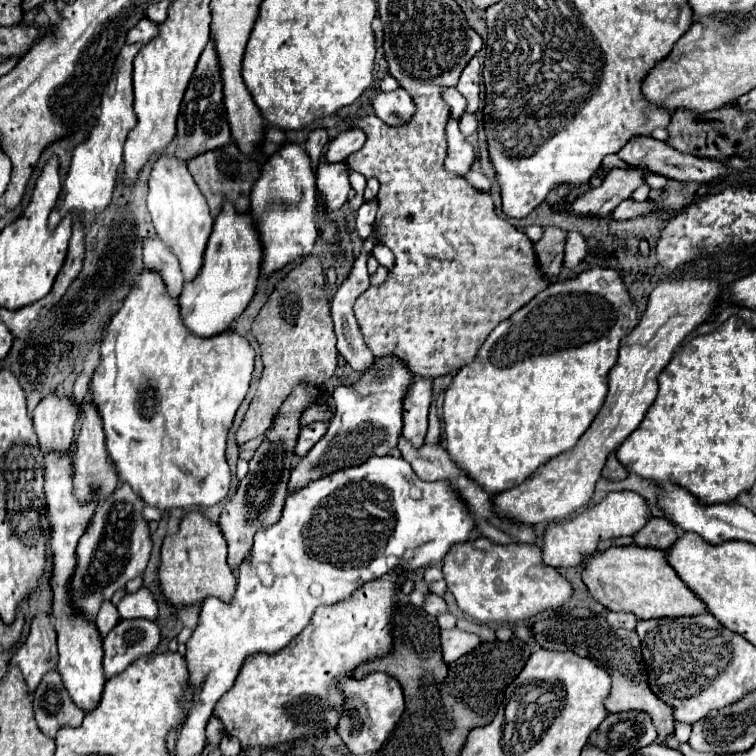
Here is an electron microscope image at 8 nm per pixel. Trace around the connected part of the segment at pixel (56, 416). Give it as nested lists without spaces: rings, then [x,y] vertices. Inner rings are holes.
[[[56,394],[46,396],[34,410],[34,430],[40,442],[42,456],[50,452],[66,452],[74,442],[76,426],[76,406],[68,398],[58,398]]]

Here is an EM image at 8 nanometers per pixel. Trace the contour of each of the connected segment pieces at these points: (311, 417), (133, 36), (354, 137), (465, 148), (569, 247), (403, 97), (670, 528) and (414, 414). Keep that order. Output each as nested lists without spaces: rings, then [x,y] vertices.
[[[313,405],[308,408],[307,411],[304,411],[300,424],[302,427],[305,427],[313,422],[322,421],[325,423],[329,423],[333,412],[327,405]]]
[[[142,18],[130,32],[128,32],[128,42],[142,42],[148,44],[148,40],[156,38],[158,24],[152,24],[150,18]]]
[[[350,128],[350,130],[338,134],[328,146],[328,154],[326,154],[328,162],[346,160],[352,152],[356,152],[364,146],[364,140],[366,140],[366,136],[364,136],[364,130],[360,130],[360,128]]]
[[[448,120],[446,136],[448,136],[448,154],[446,154],[446,160],[444,160],[446,172],[466,174],[476,156],[474,156],[474,148],[460,134],[458,120]]]
[[[570,232],[568,240],[566,240],[566,256],[564,256],[564,266],[568,268],[576,268],[584,256],[586,256],[588,244],[586,238],[580,232]]]
[[[404,90],[396,92],[380,92],[374,98],[374,110],[380,120],[392,126],[404,126],[414,114],[416,114],[416,104],[412,96]]]
[[[650,518],[648,524],[634,536],[638,546],[652,546],[668,550],[678,540],[678,530],[668,518]]]
[[[414,378],[408,396],[404,398],[404,430],[402,436],[416,448],[424,446],[428,426],[428,406],[432,402],[432,380]]]

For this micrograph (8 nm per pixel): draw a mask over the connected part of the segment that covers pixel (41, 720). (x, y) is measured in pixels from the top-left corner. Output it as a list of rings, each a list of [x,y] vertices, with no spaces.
[[[56,670],[48,672],[36,692],[32,694],[34,702],[34,718],[38,722],[38,728],[54,738],[56,730],[70,726],[78,728],[82,724],[82,710],[70,700],[60,674]]]

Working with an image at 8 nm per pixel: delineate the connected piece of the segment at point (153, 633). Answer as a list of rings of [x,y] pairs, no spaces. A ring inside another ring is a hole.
[[[120,620],[104,638],[104,676],[112,678],[126,670],[134,660],[152,654],[158,642],[160,630],[152,620]],[[129,630],[141,630],[144,634],[126,634]]]

